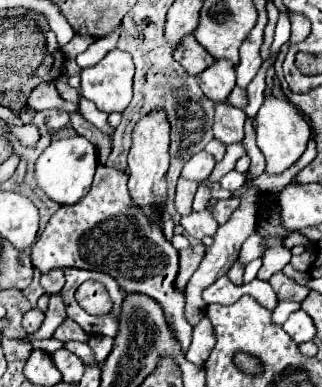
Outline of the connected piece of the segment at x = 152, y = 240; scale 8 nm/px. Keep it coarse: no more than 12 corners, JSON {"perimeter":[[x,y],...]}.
{"perimeter":[[98,165],[32,245],[40,273],[84,267],[156,299],[190,347],[178,251]]}

